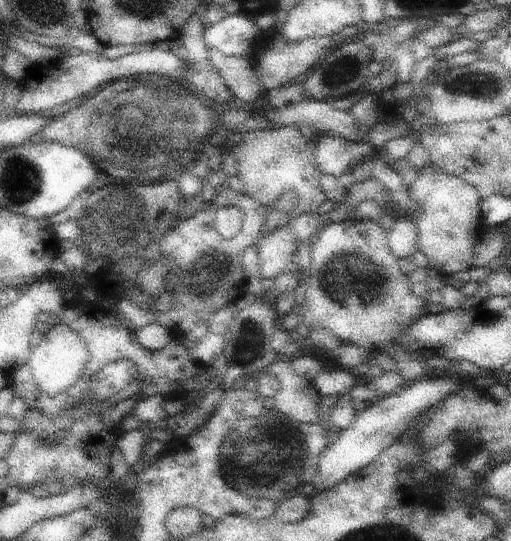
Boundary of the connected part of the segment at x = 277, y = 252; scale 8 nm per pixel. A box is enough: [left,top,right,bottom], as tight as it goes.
[258,222,300,278]

